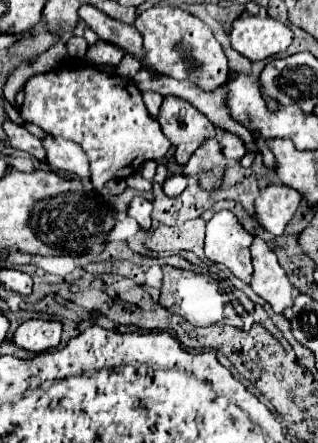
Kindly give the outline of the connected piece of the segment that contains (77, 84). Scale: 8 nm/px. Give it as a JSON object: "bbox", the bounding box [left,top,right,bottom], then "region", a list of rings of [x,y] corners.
{"bbox":[20,64,172,190],"region":[[[76,64],[28,78],[24,86],[24,104],[20,108],[20,116],[26,122],[38,124],[46,132],[80,144],[90,160],[90,178],[94,190],[100,190],[108,180],[128,178],[130,174],[138,172],[146,160],[162,160],[172,148],[172,142],[162,134],[162,126],[148,114],[142,92],[136,88],[136,84],[118,74],[102,72],[96,66]]]}

